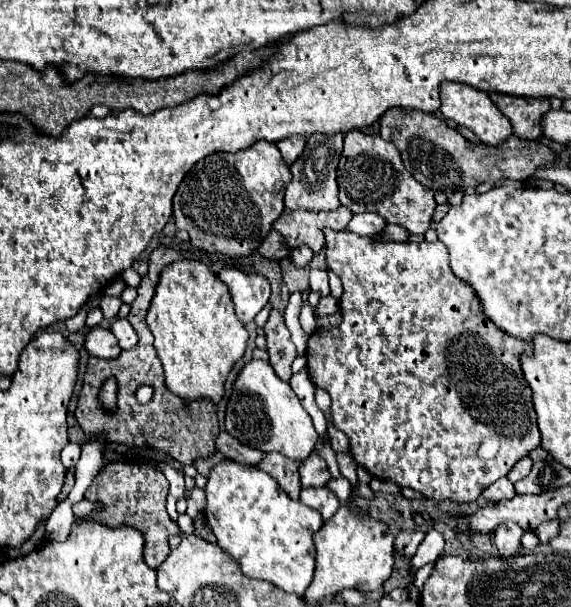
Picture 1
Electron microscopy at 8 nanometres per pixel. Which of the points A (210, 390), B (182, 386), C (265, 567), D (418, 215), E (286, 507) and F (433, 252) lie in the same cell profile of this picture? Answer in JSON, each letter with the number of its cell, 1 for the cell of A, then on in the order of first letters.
{"A":1,"B":1,"C":2,"D":3,"E":2,"F":4}

